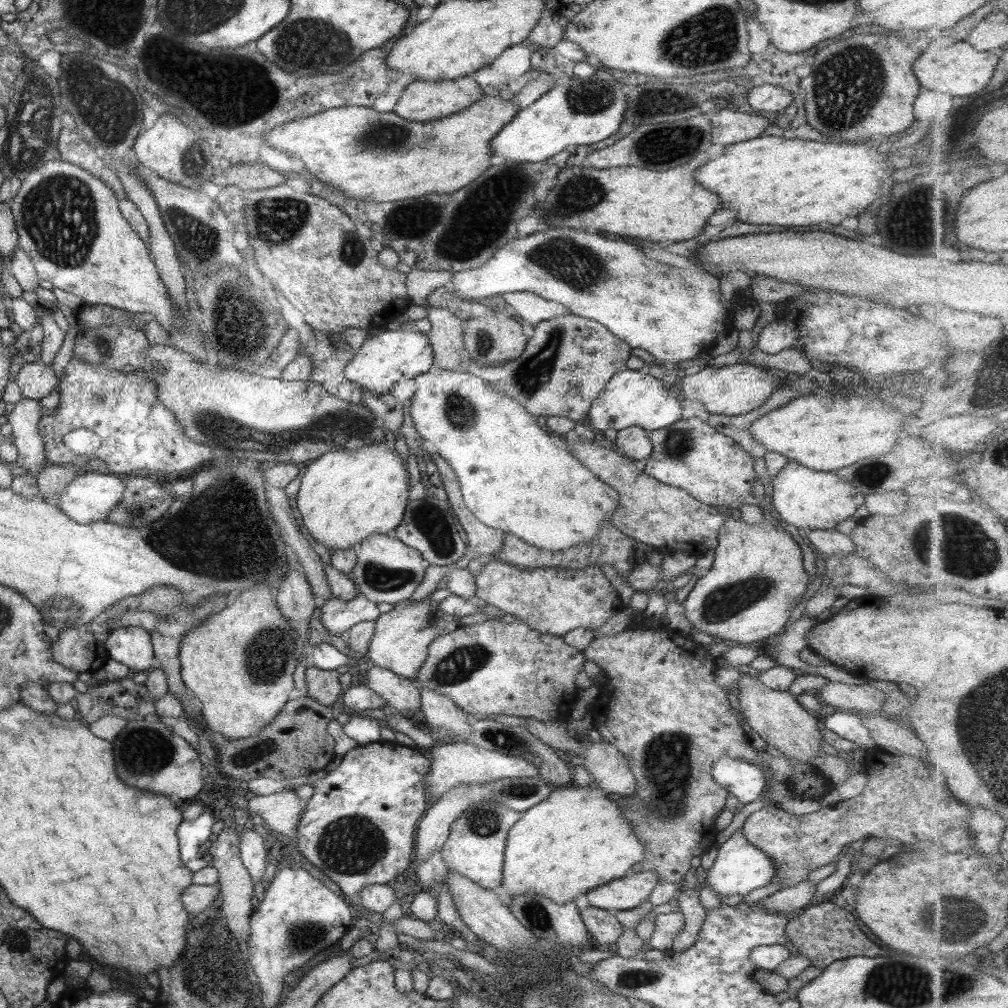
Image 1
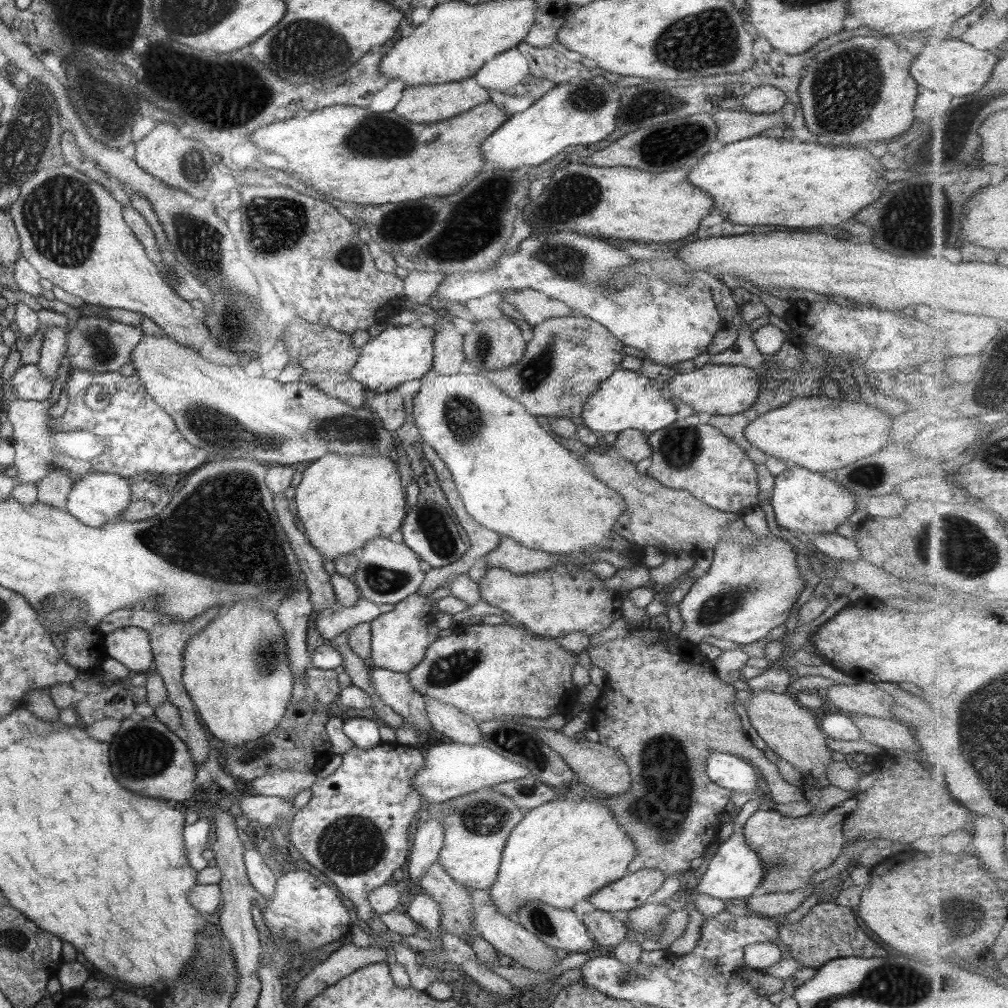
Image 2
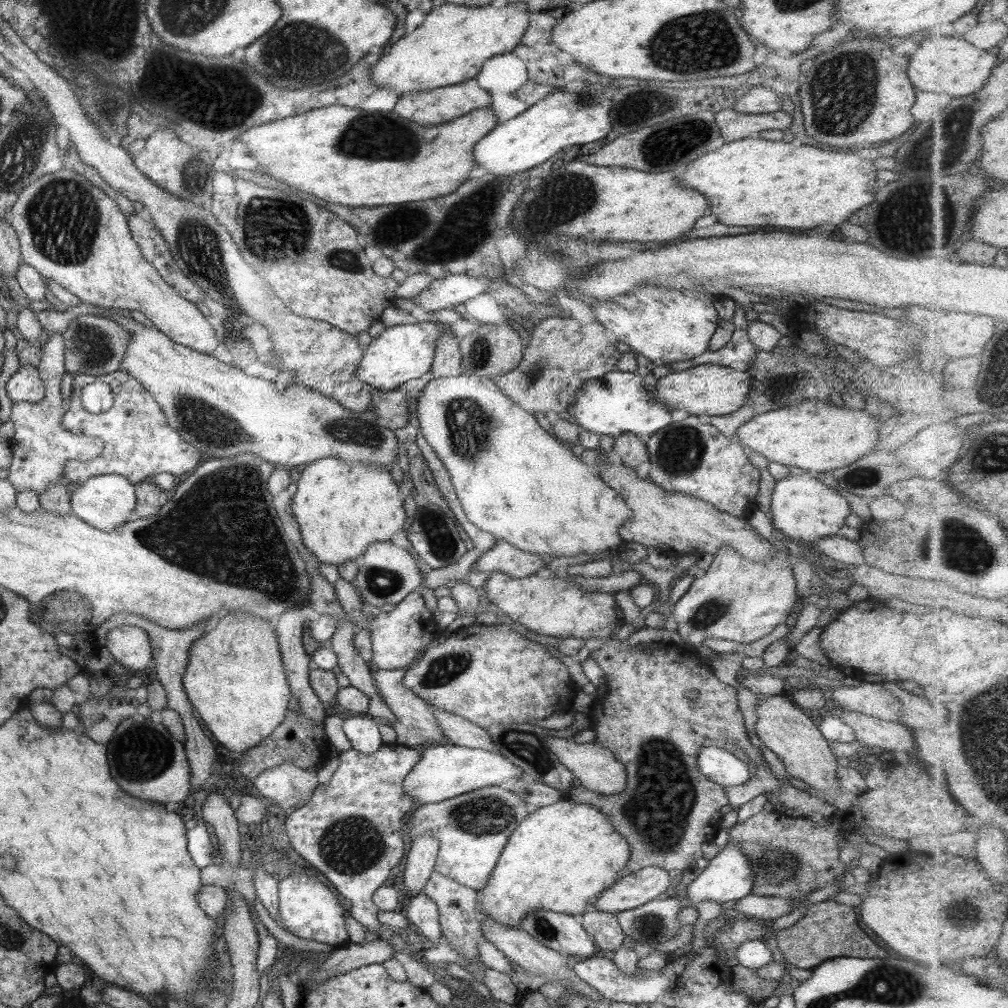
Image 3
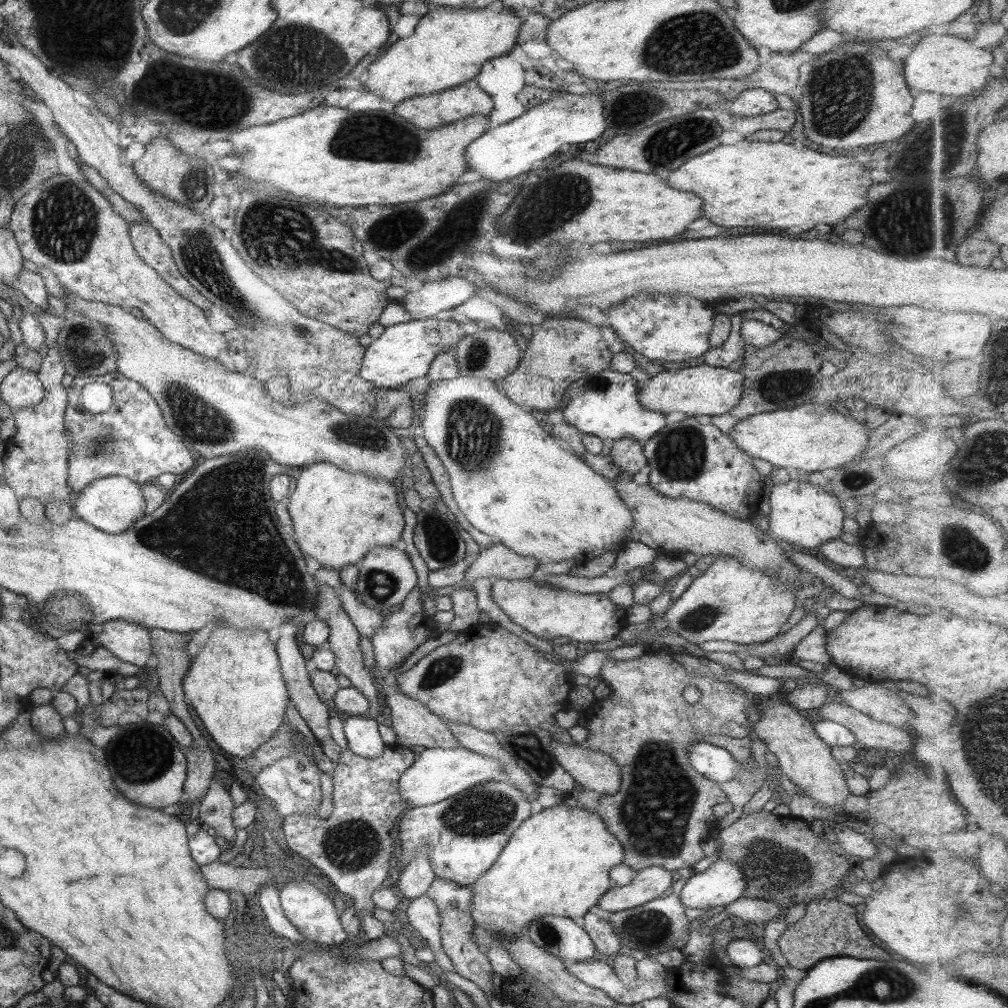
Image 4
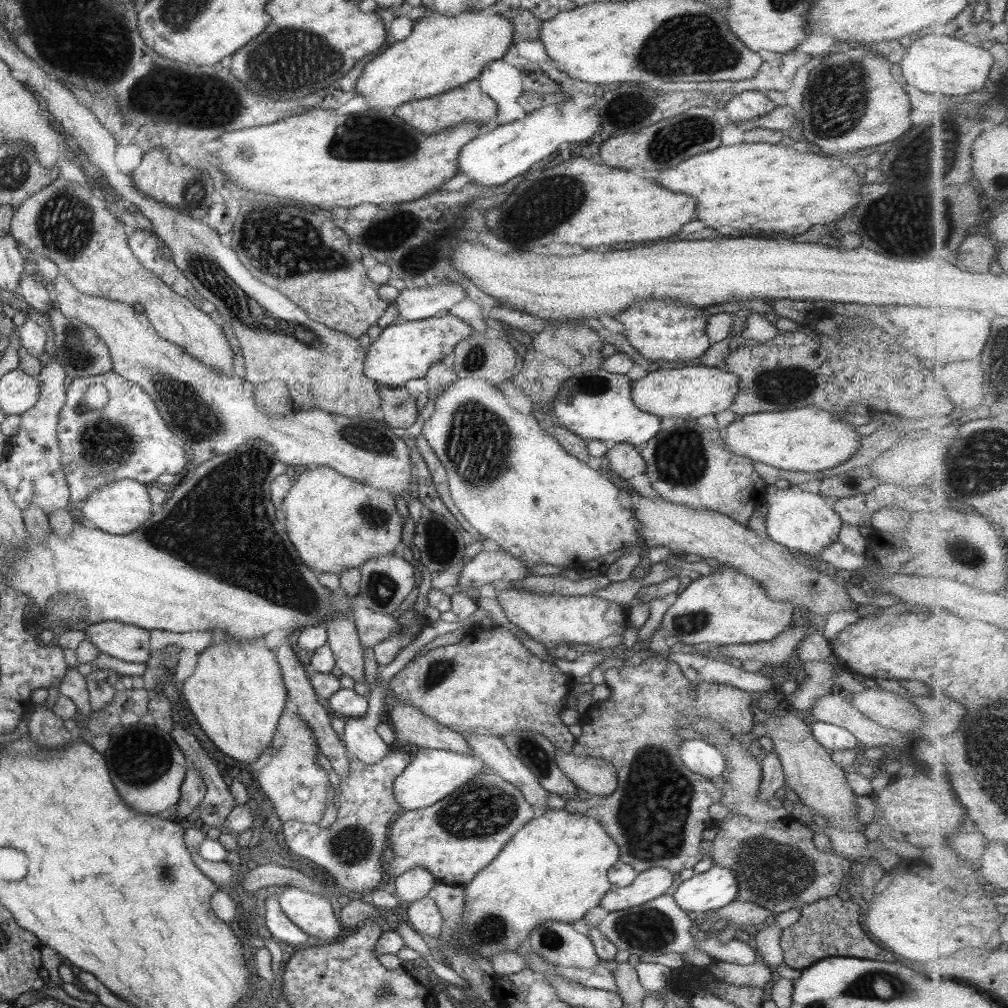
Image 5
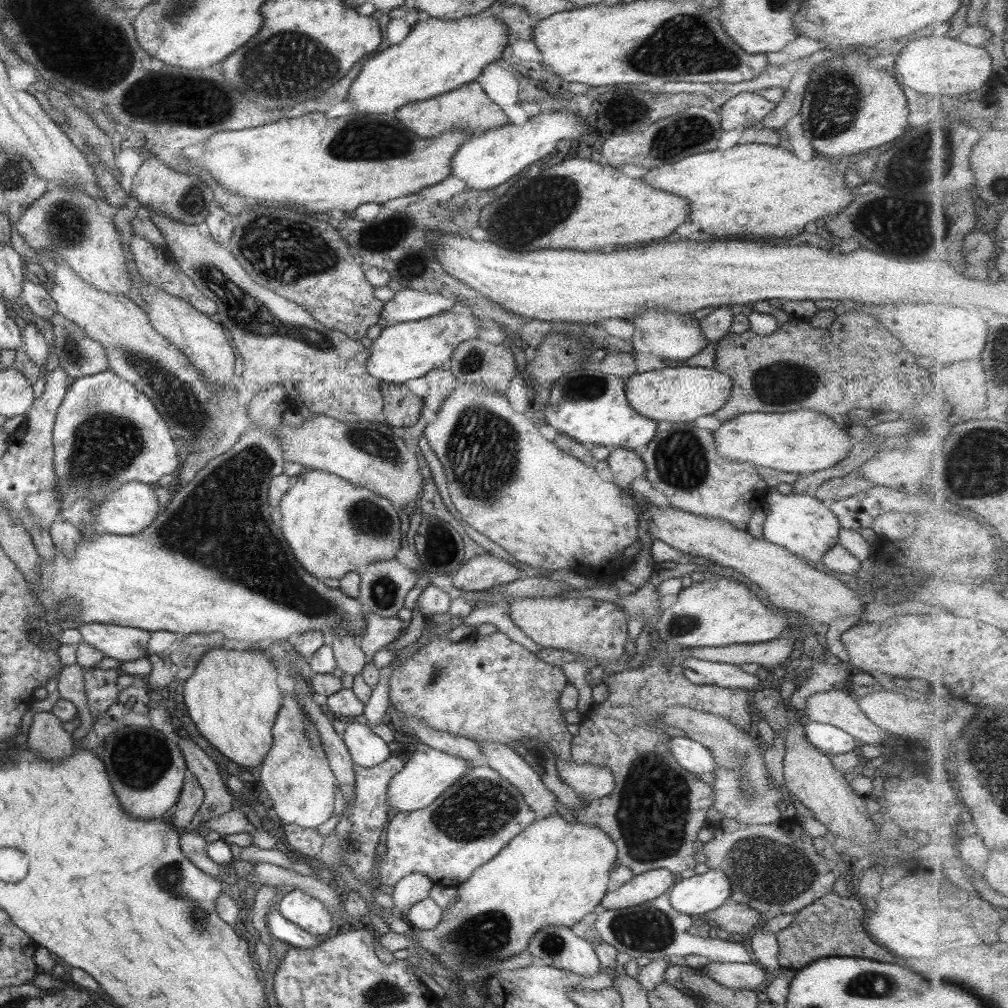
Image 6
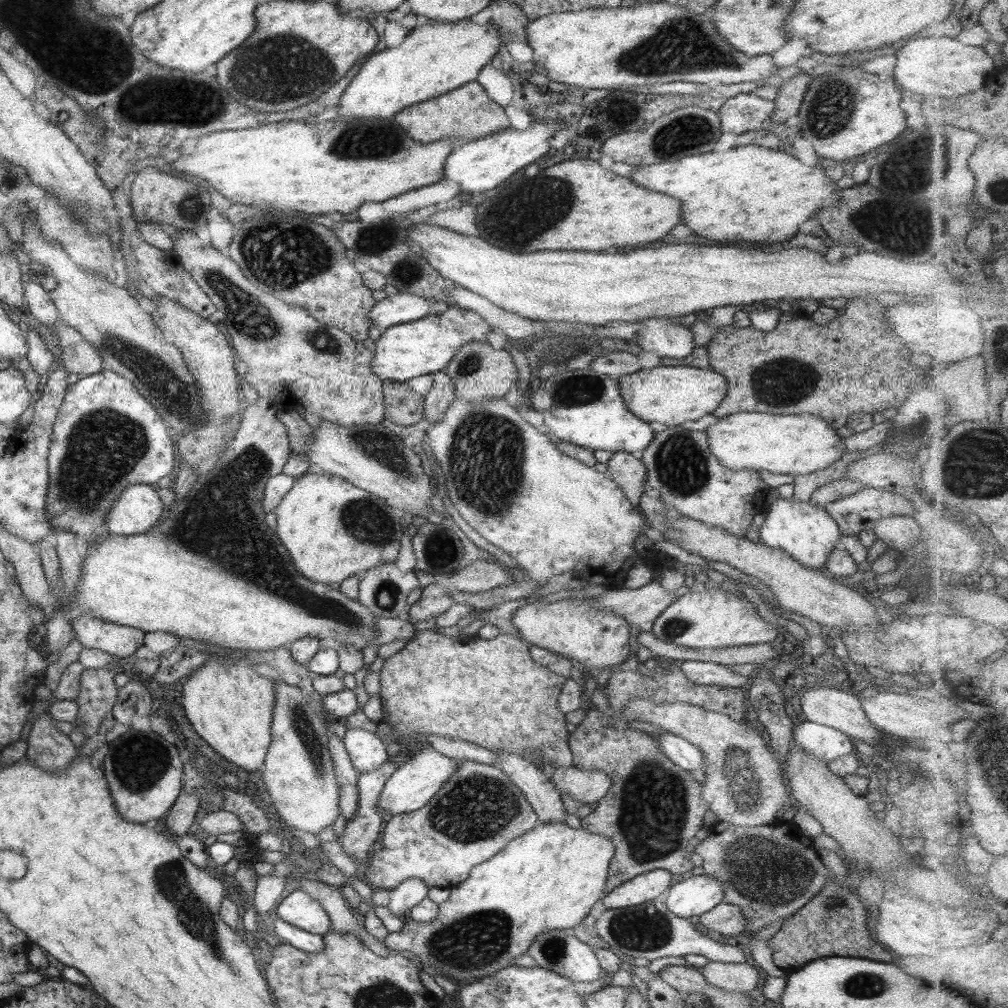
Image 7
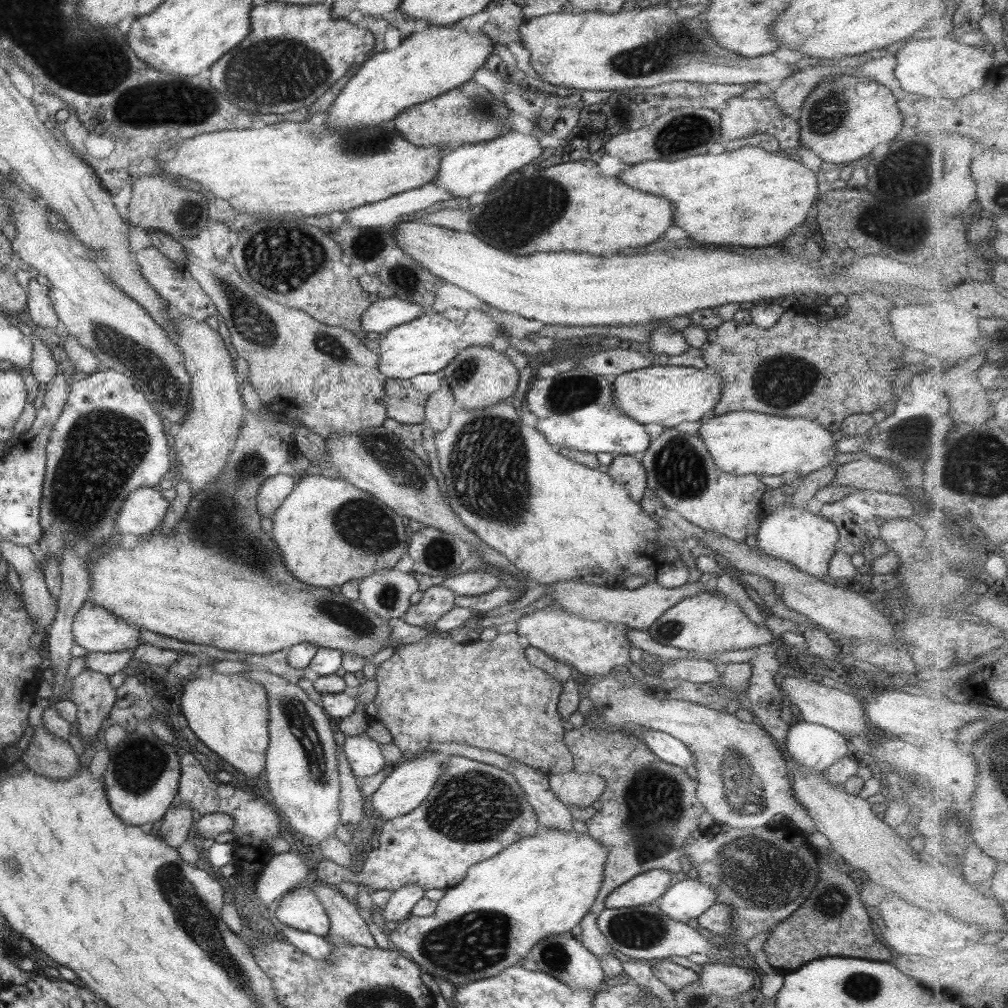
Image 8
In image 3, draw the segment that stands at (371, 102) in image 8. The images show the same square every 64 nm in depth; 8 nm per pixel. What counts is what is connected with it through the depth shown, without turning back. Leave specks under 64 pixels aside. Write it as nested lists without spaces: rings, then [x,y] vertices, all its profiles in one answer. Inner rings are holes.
[[[524,2],[506,4],[496,8],[489,5],[481,8],[461,6],[459,4],[442,3],[439,8],[431,9],[423,22],[408,35],[403,35],[389,47],[387,54],[381,55],[371,67],[370,81],[377,89],[389,86],[391,92],[399,97],[408,92],[429,91],[449,84],[459,84],[476,76],[483,61],[495,55],[500,55],[515,48],[521,35],[528,25],[528,13]]]

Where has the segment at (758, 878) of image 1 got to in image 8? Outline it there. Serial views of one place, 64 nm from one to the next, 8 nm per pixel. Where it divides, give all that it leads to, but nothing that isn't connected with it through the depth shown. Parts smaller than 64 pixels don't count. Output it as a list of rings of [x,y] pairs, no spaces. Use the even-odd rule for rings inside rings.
[[[684,879],[669,887],[659,898],[662,914],[675,922],[693,923],[716,899],[716,894],[696,879]]]

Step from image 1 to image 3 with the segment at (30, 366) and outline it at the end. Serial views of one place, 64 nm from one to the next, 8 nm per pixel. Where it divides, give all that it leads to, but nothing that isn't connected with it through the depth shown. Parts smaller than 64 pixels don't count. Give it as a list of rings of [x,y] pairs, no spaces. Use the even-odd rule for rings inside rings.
[[[23,366],[11,374],[5,382],[5,391],[11,403],[37,403],[43,400],[46,390],[44,382],[38,375],[38,370]]]

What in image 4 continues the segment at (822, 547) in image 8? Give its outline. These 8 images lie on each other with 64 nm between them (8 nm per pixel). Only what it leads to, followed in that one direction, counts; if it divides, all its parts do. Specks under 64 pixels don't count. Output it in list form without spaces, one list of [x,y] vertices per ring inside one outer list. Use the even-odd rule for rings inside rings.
[[[789,479],[785,484],[773,485],[768,498],[767,532],[779,543],[815,553],[820,544],[839,538],[842,520],[845,518],[839,506],[840,500],[825,492],[822,487]]]

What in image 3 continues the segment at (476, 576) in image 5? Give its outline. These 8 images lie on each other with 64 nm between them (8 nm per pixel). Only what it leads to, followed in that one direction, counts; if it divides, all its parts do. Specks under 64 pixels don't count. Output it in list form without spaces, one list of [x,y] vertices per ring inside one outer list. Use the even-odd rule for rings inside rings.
[[[496,539],[489,550],[480,553],[471,569],[486,575],[500,572],[509,578],[519,579],[536,574],[549,563],[549,559],[543,559],[538,554],[521,552],[503,539]]]

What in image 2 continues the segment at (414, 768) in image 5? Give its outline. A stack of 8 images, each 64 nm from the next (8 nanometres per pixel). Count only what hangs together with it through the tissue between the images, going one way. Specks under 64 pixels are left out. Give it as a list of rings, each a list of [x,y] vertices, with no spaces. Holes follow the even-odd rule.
[[[441,743],[427,746],[422,767],[410,778],[410,787],[431,805],[439,805],[458,796],[490,788],[508,780],[517,780],[528,774],[524,766],[503,758],[485,745]]]

